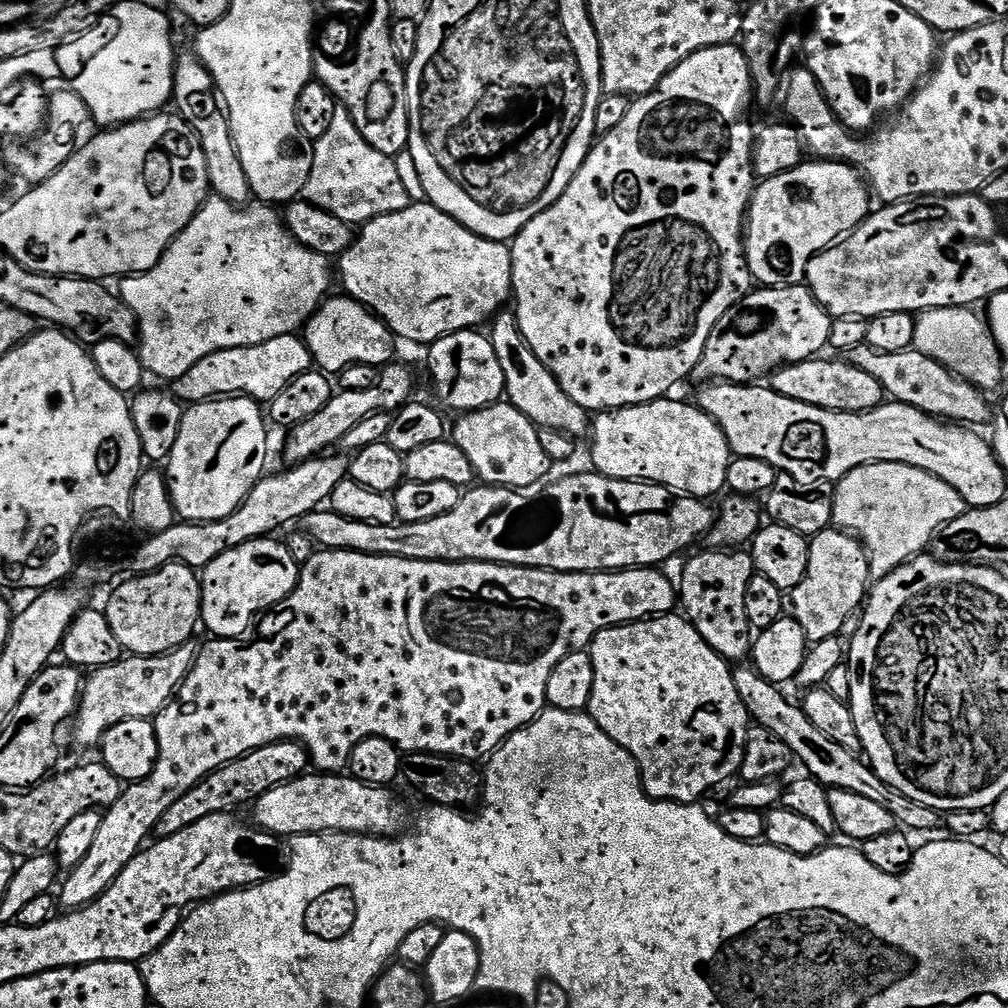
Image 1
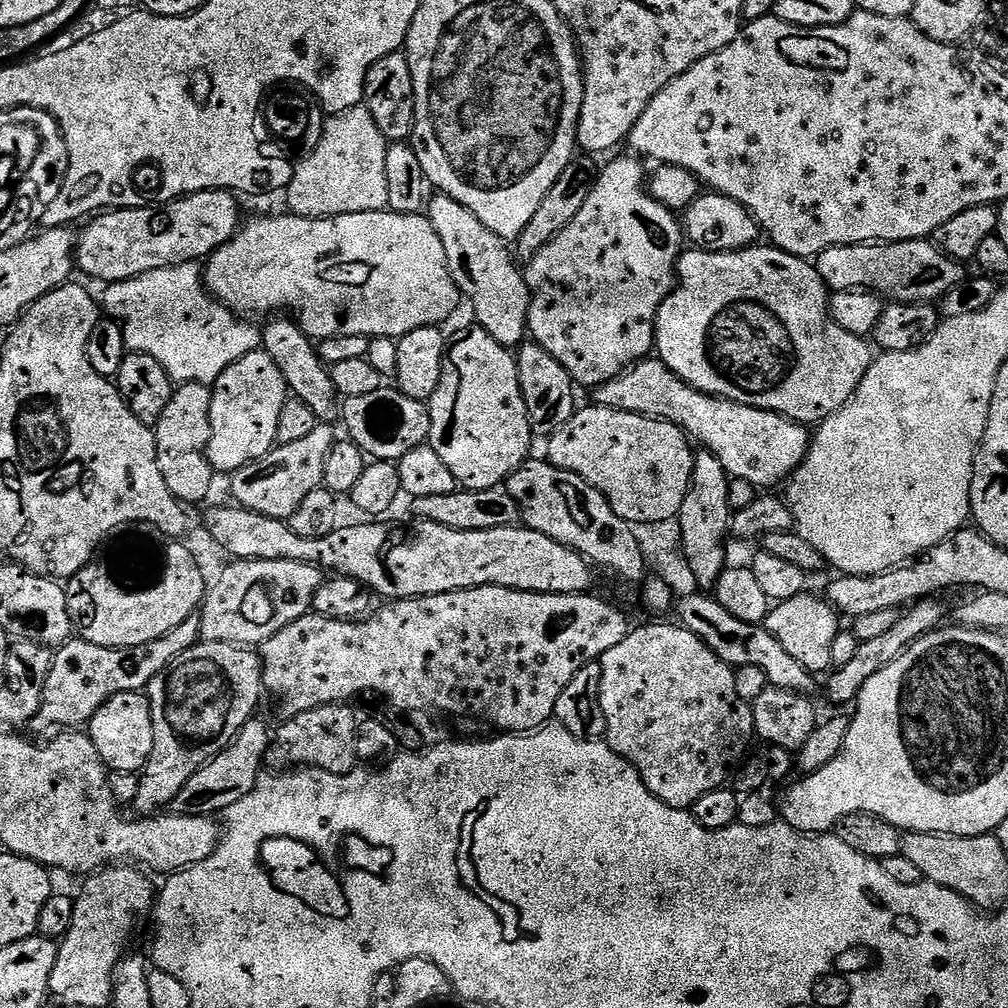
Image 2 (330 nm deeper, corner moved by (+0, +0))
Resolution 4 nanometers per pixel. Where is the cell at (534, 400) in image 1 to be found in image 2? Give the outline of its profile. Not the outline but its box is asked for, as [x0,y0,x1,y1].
[426,195,532,350]

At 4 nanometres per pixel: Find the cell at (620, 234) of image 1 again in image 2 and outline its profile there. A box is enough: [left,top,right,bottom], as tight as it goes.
[526,155,686,390]

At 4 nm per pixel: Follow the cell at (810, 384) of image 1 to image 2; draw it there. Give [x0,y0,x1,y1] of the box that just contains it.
[654,246,874,426]

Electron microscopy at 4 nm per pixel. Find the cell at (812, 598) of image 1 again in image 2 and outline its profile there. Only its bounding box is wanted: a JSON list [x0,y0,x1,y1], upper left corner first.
[764,594,842,674]

